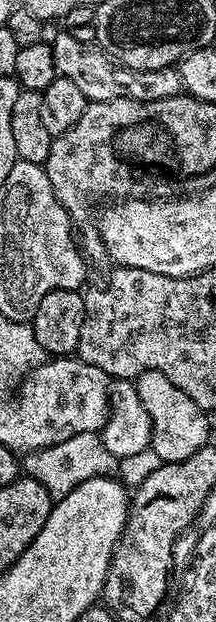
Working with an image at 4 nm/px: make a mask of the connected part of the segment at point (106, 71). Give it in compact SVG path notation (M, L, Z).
M58 32L51 38L55 68L58 75L72 82L83 92L89 102L106 102L107 100L167 100L182 93L181 71L172 66L158 70L132 70L113 61L100 46L92 42L75 40L75 36Z

